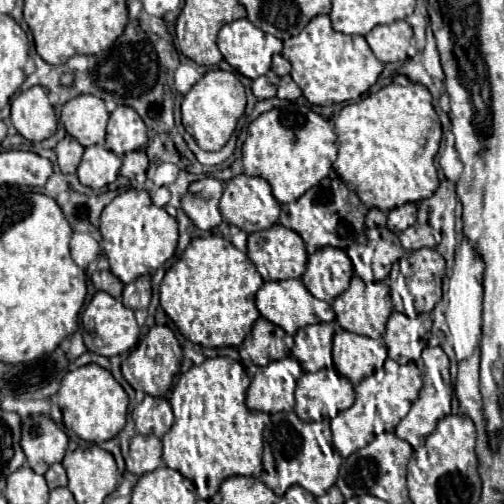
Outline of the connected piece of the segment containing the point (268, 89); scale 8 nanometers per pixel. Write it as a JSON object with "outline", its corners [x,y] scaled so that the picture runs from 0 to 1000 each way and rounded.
{"outline":[[[518,149],[518,153],[510,153],[506,161],[502,161],[502,188],[510,192],[510,196],[534,196],[534,192],[546,192],[546,185],[550,185],[550,169],[546,169],[546,161],[542,157],[534,157],[530,149]]]}

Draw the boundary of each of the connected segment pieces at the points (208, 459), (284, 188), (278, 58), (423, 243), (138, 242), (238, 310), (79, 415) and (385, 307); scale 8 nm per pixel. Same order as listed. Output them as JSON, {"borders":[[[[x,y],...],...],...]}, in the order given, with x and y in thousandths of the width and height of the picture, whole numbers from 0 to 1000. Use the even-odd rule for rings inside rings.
{"borders":[[[[454,708],[407,712],[399,724],[383,724],[363,740],[339,774],[339,808],[347,823],[343,847],[323,863],[323,913],[331,927],[355,935],[363,946],[387,958],[391,982],[399,990],[419,990],[435,962],[462,942],[514,946],[520,927],[522,847],[534,839],[534,823],[518,815],[498,815],[486,804],[486,776],[494,768],[494,748],[474,716]]],[[[565,204],[514,228],[494,248],[482,284],[482,331],[486,347],[522,351],[554,403],[577,403],[653,347],[669,296],[669,272],[649,236],[609,208]]],[[[546,109],[546,113],[542,113],[538,141],[546,141],[554,153],[562,153],[562,149],[569,149],[569,145],[577,141],[577,125],[573,125],[562,109]]],[[[815,446],[812,454],[804,454],[796,466],[796,486],[800,494],[808,498],[823,498],[823,494],[839,494],[839,490],[863,490],[863,474],[859,474],[859,462],[855,462],[855,450],[851,446]]],[[[256,375],[232,387],[200,423],[196,446],[204,494],[220,522],[220,542],[244,562],[268,558],[276,546],[300,546],[331,514],[343,510],[351,490],[351,438],[327,415],[308,411],[292,379]]],[[[435,466],[395,470],[371,486],[363,506],[327,542],[319,558],[319,609],[375,677],[403,688],[474,688],[486,665],[498,657],[502,641],[514,633],[514,617],[506,609],[506,581],[518,573],[518,565],[522,554],[510,542],[506,526],[482,498],[466,494],[458,478]]],[[[181,720],[137,736],[125,748],[113,780],[113,804],[121,808],[129,847],[141,851],[157,871],[177,879],[204,879],[224,871],[248,847],[256,792],[244,768],[224,752],[212,732]]],[[[704,546],[696,554],[696,569],[661,597],[665,637],[685,657],[696,657],[696,661],[708,661],[708,665],[728,665],[736,673],[752,673],[764,661],[764,641],[768,641],[768,629],[776,625],[776,589],[772,579],[772,569],[762,558],[724,562],[724,558],[716,558],[716,550]]]]}

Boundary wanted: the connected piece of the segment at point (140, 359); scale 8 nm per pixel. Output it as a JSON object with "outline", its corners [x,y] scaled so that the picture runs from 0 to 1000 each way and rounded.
{"outline":[[[308,645],[260,696],[260,704],[240,726],[240,738],[266,772],[288,776],[304,788],[323,788],[343,764],[347,744],[355,740],[359,712],[363,712],[363,700],[359,700],[359,685],[347,661],[327,645]]]}

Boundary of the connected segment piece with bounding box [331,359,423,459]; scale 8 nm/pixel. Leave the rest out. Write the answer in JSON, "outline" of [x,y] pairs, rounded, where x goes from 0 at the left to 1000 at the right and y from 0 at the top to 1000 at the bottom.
{"outline":[[[776,712],[764,716],[764,734],[758,730],[744,742],[728,748],[704,766],[704,798],[692,812],[677,815],[665,831],[657,831],[661,855],[661,883],[688,911],[700,895],[728,887],[744,867],[760,859],[784,857],[788,839],[812,819],[815,800],[827,792],[835,760],[835,736],[823,720],[792,724]]]}

